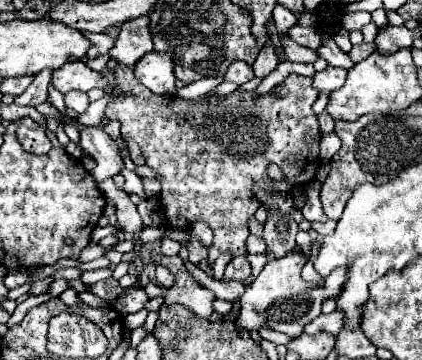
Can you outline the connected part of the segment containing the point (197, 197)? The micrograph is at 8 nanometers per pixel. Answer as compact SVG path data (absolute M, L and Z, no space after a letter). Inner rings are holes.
M116 65L114 75L116 75L116 79L114 79L114 85L116 85L116 87L114 87L112 93L118 93L120 99L108 103L108 107L106 107L106 117L108 117L108 119L120 121L120 125L122 125L122 135L128 135L128 137L132 137L132 139L138 143L142 155L146 157L146 165L152 167L152 169L160 175L160 185L162 185L160 203L162 203L162 209L164 209L164 213L166 213L168 225L174 227L174 229L188 229L194 221L204 221L204 223L210 225L210 229L212 229L212 233L214 233L214 241L212 241L210 255L208 255L208 263L210 263L210 265L214 265L216 257L222 255L222 253L226 253L226 251L234 253L234 255L246 255L246 239L248 239L248 235L250 235L246 223L248 223L250 217L254 217L256 209L260 207L260 201L258 201L256 195L254 195L254 193L256 193L256 187L260 187L260 189L264 189L264 191L272 191L272 193L288 193L292 187L308 185L308 183L314 181L316 169L320 167L320 157L318 157L318 155L320 155L320 137L322 137L322 135L320 135L320 129L318 129L316 113L312 111L312 105L314 105L314 101L316 101L316 97L318 97L318 91L312 87L312 79L300 77L300 75L288 75L286 81L282 81L280 85L276 85L276 87L274 87L270 93L266 93L266 95L256 95L256 93L248 93L248 91L234 91L234 93L230 93L230 95L226 95L226 97L218 97L218 95L214 95L214 93L208 93L208 95L200 97L198 101L186 101L186 99L180 99L180 97L176 97L176 95L154 95L154 93L150 93L150 91L134 77L134 67ZM272 163L276 163L276 165L282 169L284 181L274 181L274 179L268 177L266 169L268 169L268 165L272 165Z

